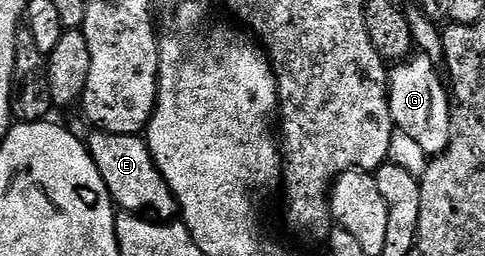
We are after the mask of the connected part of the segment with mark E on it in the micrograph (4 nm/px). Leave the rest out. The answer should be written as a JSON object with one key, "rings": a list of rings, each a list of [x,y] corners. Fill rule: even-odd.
{"rings":[[[96,130],[86,143],[98,166],[98,174],[102,174],[102,182],[106,182],[106,190],[110,190],[112,202],[117,209],[133,214],[147,214],[156,222],[172,222],[177,219],[178,205],[174,194],[166,178],[162,178],[156,169],[152,151],[148,149],[148,141],[143,135],[109,136]]]}

